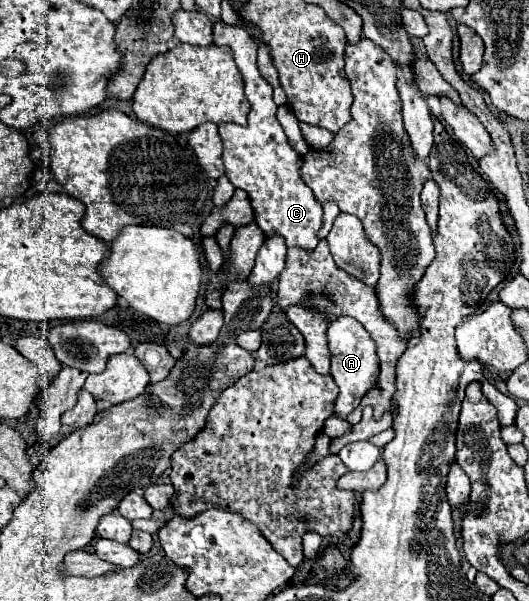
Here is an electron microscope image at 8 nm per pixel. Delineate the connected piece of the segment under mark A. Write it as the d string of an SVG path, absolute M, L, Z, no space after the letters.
M339 317L329 325L329 329L327 329L327 347L329 347L329 353L331 353L329 373L331 373L333 381L337 383L337 387L339 387L339 395L337 395L337 401L335 401L333 415L343 419L359 405L365 391L375 385L377 375L379 375L379 359L377 359L375 343L373 343L371 335L353 317Z

